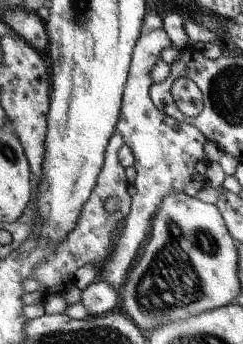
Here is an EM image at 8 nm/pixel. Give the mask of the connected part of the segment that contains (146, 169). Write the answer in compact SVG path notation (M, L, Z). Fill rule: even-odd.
M165 29L145 31L130 48L132 55L128 66L126 83L123 87L119 114L116 120L116 133L133 155L135 169L134 192L131 195L131 207L122 231L113 243L113 251L99 271L99 279L109 283L113 289L120 290L132 263L150 231L151 219L157 213L161 199L165 195L190 193L192 196L200 191L206 183L208 161L203 152L204 136L190 124L177 121L162 113L153 103L149 94L152 81L149 71L160 61L161 51L171 47Z

